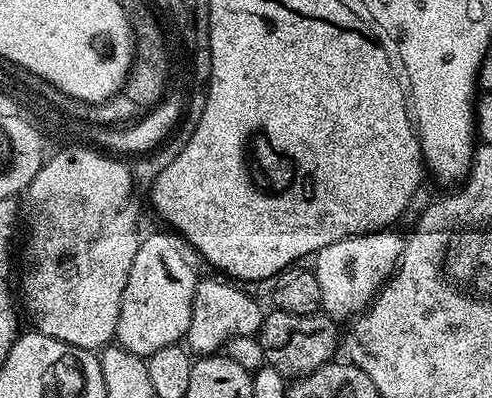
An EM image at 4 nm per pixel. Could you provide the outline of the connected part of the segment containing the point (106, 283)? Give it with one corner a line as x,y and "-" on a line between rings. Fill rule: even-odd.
82,147
83,149
63,149
60,153
55,153
44,160
43,166
37,171
35,178
29,182
25,190
25,198
27,197
27,209
25,205
25,221
27,217
27,246
23,249
23,301
21,297
21,309
27,317
32,321
34,332
44,333
58,341
69,343
73,347
81,347
82,349
89,349
92,351
99,351
104,348
115,337
115,328
117,327
117,319
121,311
121,299
125,295
125,283
129,279
129,267
133,267
133,255
137,255
137,247
141,240
141,232
139,233
139,205
135,202
135,189
137,190
136,182
133,180
131,170
126,160
120,159
115,155
108,155
106,152
100,151
94,147

